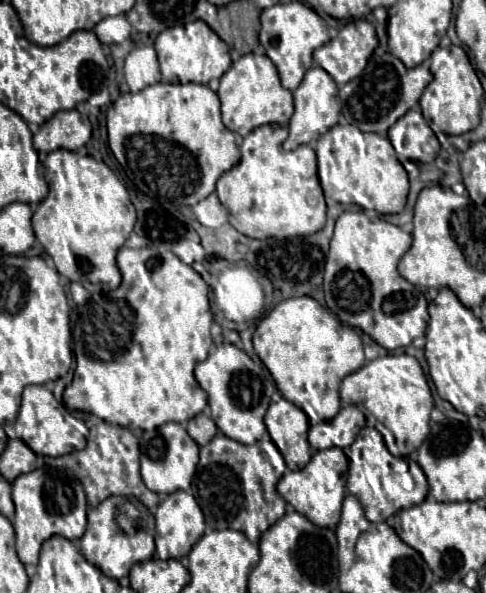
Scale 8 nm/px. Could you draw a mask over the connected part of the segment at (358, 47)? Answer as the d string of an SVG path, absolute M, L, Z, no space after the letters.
M352 20L338 32L338 38L314 52L314 62L322 66L338 86L344 86L366 68L376 46L374 26L366 20Z

